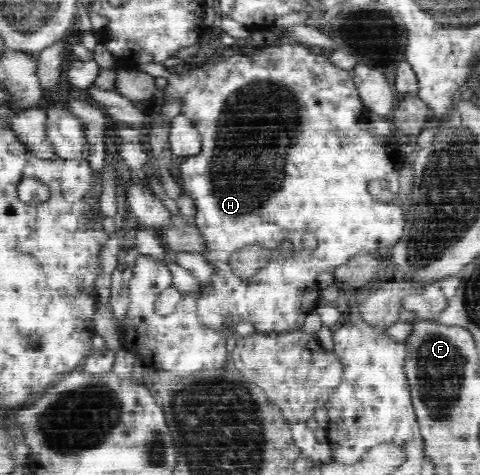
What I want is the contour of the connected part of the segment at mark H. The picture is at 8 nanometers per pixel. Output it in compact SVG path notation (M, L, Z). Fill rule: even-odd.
M281 41L272 46L272 60L270 62L260 60L260 58L256 60L253 55L242 56L242 54L230 56L226 60L220 60L220 58L213 60L213 58L210 58L210 62L202 64L200 68L194 68L194 70L190 70L186 74L180 74L180 76L171 74L167 80L168 86L165 87L164 98L168 100L168 103L170 100L178 100L181 103L181 114L194 123L202 141L202 150L198 152L197 156L184 159L180 166L180 178L182 179L180 187L182 187L182 191L189 193L197 201L197 213L194 216L194 223L200 229L200 233L202 233L202 237L206 241L206 250L202 253L202 257L214 265L214 273L208 278L208 282L202 282L199 288L202 291L202 296L198 304L198 313L200 313L200 317L206 325L213 329L220 329L224 333L226 342L235 343L239 338L239 334L235 331L238 322L251 322L255 327L255 332L258 333L279 333L300 328L298 318L302 313L300 307L302 306L303 294L308 289L318 289L316 277L320 272L333 272L336 266L344 264L347 260L355 257L356 254L372 254L372 250L379 250L382 253L384 252L382 248L395 245L402 238L404 222L406 222L404 220L406 208L402 207L402 205L390 204L390 202L378 202L378 199L374 199L374 196L368 191L368 184L372 180L376 180L376 178L384 178L388 182L390 192L398 196L400 168L406 165L404 164L406 159L399 151L392 150L386 144L380 142L380 137L368 132L366 126L368 126L370 116L365 114L365 106L359 98L351 70L332 64L325 55L314 54L314 50L310 50L306 46ZM306 232L314 234L316 240L318 240L318 246L316 246L316 250L312 251L312 254L308 254L306 249L302 247L302 238L304 238ZM283 240L292 242L292 253L283 253L281 250L280 252L276 250L278 244ZM248 244L258 244L258 246L264 246L264 248L272 248L274 254L270 258L270 264L267 264L262 270L258 270L252 278L242 280L242 278L236 278L232 274L230 256L232 256L232 252L236 252L238 248L244 248ZM228 316L231 316L233 325L225 328L224 324Z

